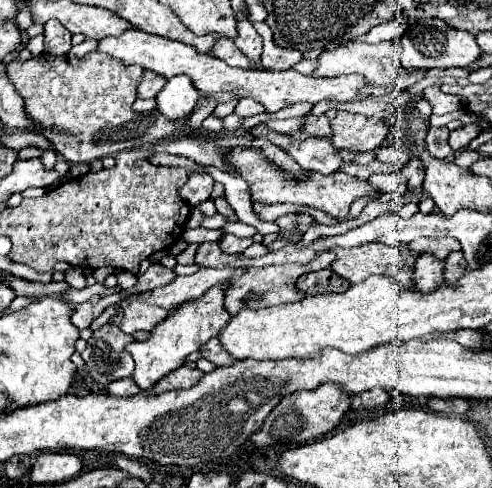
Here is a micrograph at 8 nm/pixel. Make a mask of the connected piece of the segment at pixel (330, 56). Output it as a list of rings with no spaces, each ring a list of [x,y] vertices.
[[[350,41],[346,45],[338,45],[332,49],[324,49],[318,57],[318,67],[312,71],[312,77],[338,77],[338,75],[348,75],[348,73],[358,73],[366,77],[370,85],[380,85],[380,87],[390,87],[396,91],[408,89],[412,83],[418,81],[418,77],[424,77],[424,71],[406,71],[400,67],[398,61],[398,47],[394,41],[370,45],[364,41]]]

